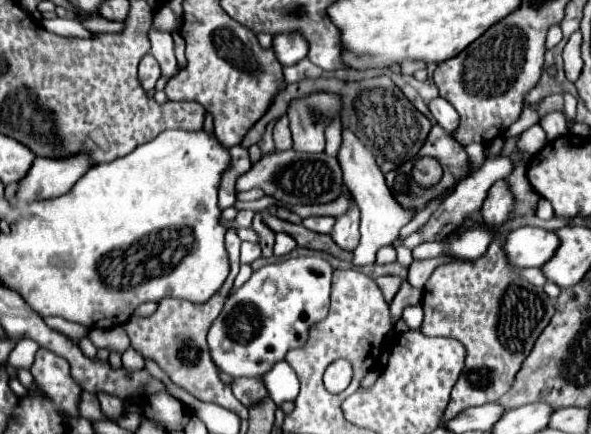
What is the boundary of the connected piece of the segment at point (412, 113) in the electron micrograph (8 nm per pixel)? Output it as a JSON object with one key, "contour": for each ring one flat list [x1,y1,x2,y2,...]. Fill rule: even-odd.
{"contour":[[375,76,375,78,367,78,367,80,359,80,359,82,343,82,343,80,337,80,337,78,329,78,329,80,321,78,321,80,301,80,301,82,295,82,295,84,285,84,283,90,279,90,271,108,245,134,241,144,245,148,249,148,251,144,259,142,265,126,271,120,277,120,279,116,283,116,287,112,287,104,289,104,291,98,299,98,301,94,305,96,311,90,325,90,325,88,327,88,327,92,337,92,341,96,341,100,343,100,343,128,353,130,353,134,357,134,357,138,373,152,381,172,395,170,403,162,415,158,417,152,421,150,421,146,425,144,425,138,429,136,429,130,431,130,431,122,427,120,427,116,423,116,403,96,403,92,387,76]]}

